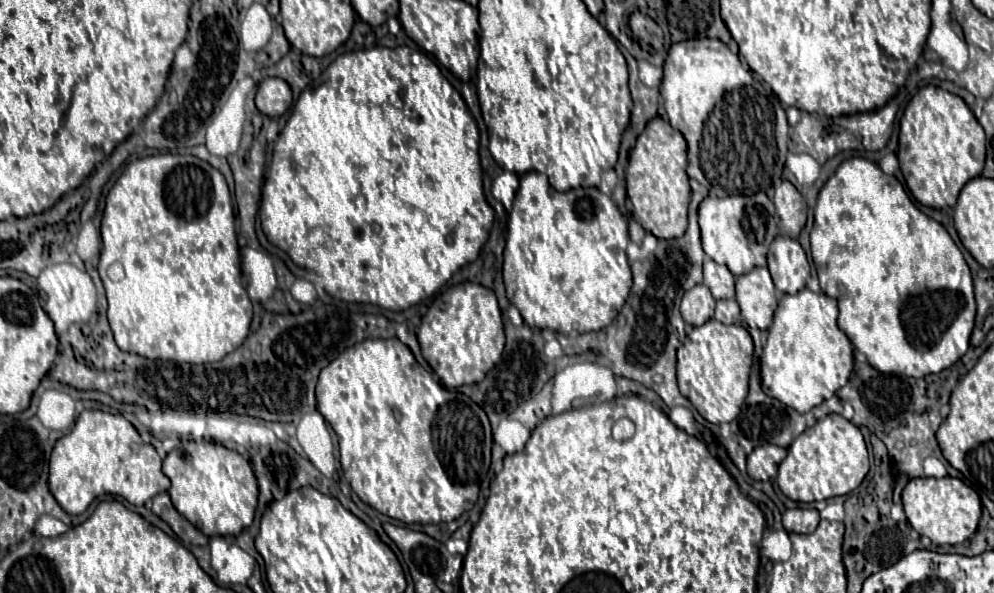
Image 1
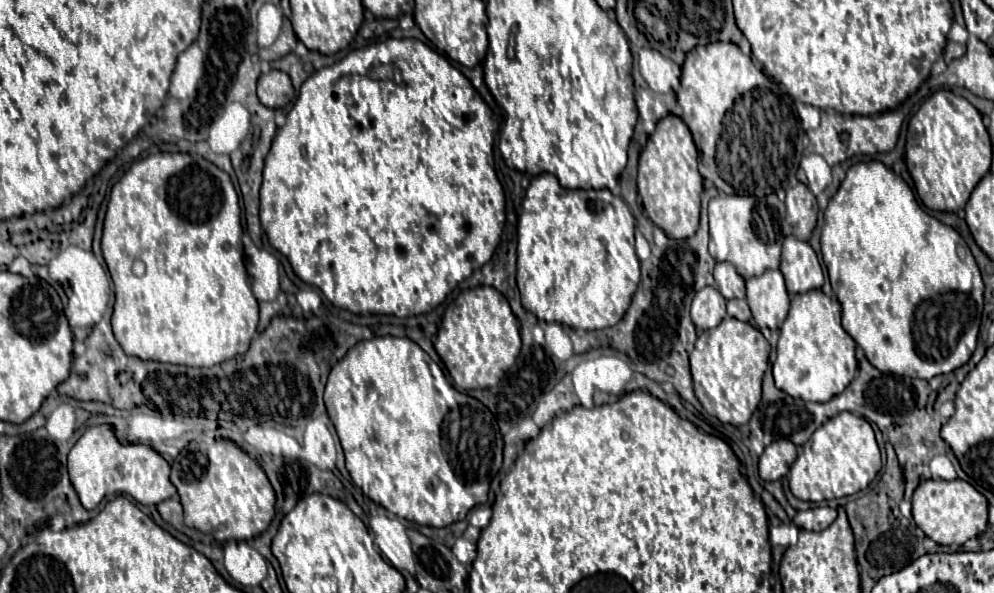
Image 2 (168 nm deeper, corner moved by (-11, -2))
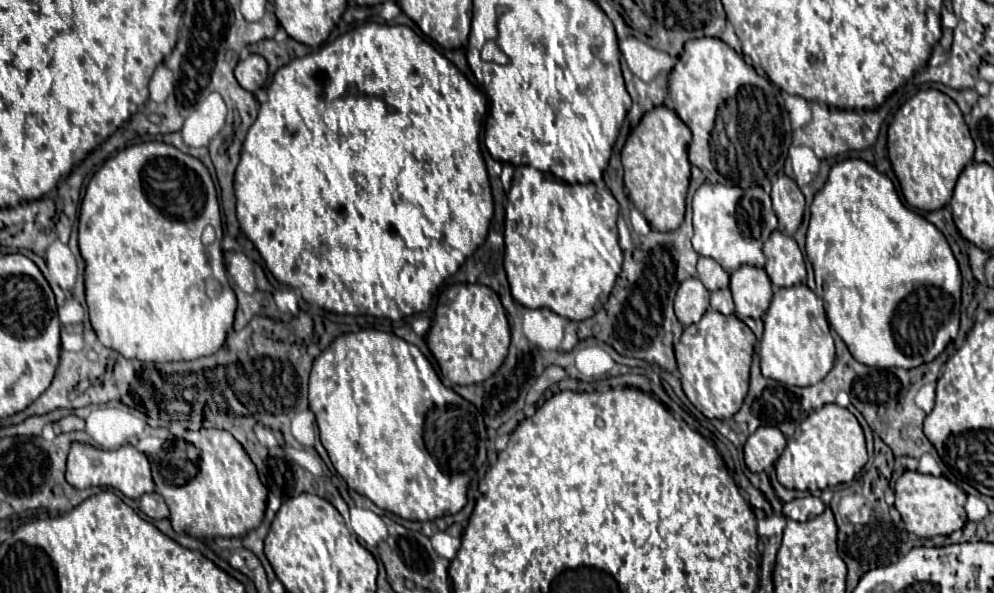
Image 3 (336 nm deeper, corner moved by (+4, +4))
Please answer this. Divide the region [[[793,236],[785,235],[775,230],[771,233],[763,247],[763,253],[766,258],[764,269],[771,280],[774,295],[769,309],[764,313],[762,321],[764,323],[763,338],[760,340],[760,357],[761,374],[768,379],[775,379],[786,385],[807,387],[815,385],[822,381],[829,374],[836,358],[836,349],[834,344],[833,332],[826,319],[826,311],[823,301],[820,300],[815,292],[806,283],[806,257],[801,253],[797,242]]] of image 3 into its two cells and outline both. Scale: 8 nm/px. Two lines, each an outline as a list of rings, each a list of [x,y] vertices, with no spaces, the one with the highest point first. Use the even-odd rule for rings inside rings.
[[[775,230],[763,247],[766,258],[764,269],[772,286],[788,288],[806,283],[806,257],[801,253],[793,236]]]
[[[804,283],[788,288],[773,287],[773,290],[769,309],[762,318],[764,331],[758,353],[761,374],[790,386],[815,385],[829,374],[836,358],[834,336],[823,301]]]

